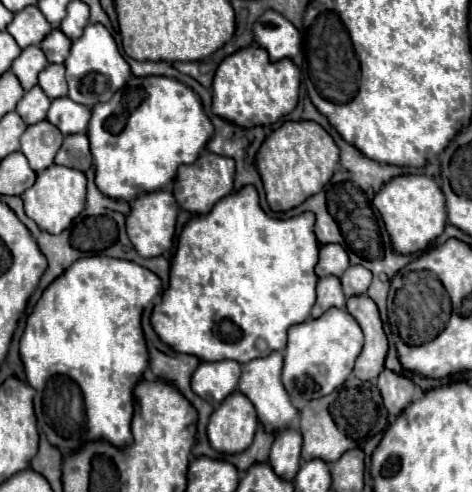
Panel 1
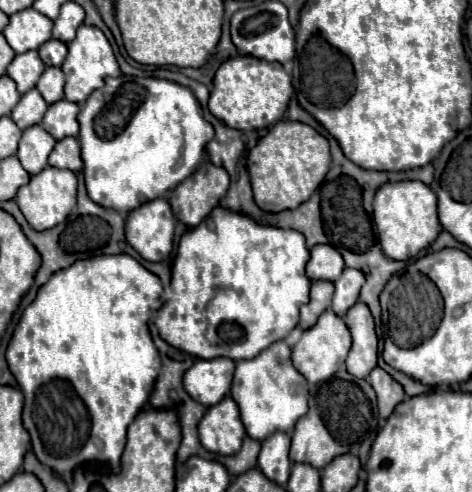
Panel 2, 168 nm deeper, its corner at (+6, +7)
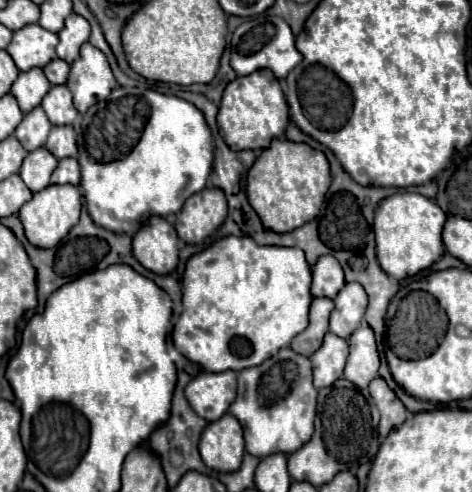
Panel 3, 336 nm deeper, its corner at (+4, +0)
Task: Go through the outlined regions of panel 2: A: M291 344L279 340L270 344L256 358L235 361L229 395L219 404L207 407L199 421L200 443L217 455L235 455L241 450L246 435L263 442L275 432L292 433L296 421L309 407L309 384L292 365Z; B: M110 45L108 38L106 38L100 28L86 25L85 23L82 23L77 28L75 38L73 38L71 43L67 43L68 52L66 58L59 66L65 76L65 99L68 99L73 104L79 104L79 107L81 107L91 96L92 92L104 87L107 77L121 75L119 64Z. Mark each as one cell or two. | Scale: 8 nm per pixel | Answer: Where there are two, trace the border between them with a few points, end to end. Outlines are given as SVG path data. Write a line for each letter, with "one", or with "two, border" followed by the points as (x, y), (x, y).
A: two, border (228, 395), (235, 402), (239, 410), (240, 419), (247, 434)
B: one

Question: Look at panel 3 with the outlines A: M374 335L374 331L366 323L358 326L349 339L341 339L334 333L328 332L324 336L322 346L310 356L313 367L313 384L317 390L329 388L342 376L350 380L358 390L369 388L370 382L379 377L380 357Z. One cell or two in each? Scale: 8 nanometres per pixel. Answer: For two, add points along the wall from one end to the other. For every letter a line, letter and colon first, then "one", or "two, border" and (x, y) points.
A: two, border (347, 339), (348, 354), (342, 372), (343, 375)

